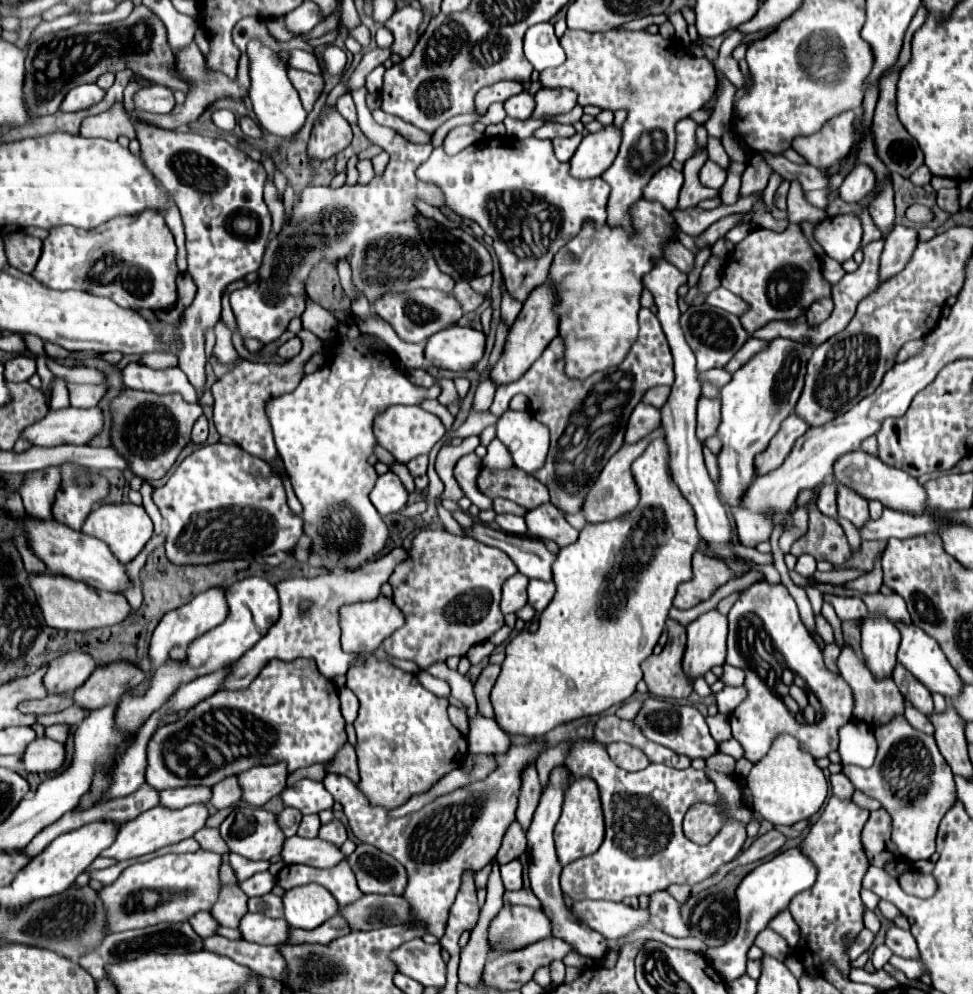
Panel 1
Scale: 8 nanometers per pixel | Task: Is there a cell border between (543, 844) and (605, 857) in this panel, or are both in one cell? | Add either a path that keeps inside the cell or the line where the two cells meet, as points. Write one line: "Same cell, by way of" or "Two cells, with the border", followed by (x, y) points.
Two cells, with the border (563, 867), (559, 877), (559, 883), (563, 893)

